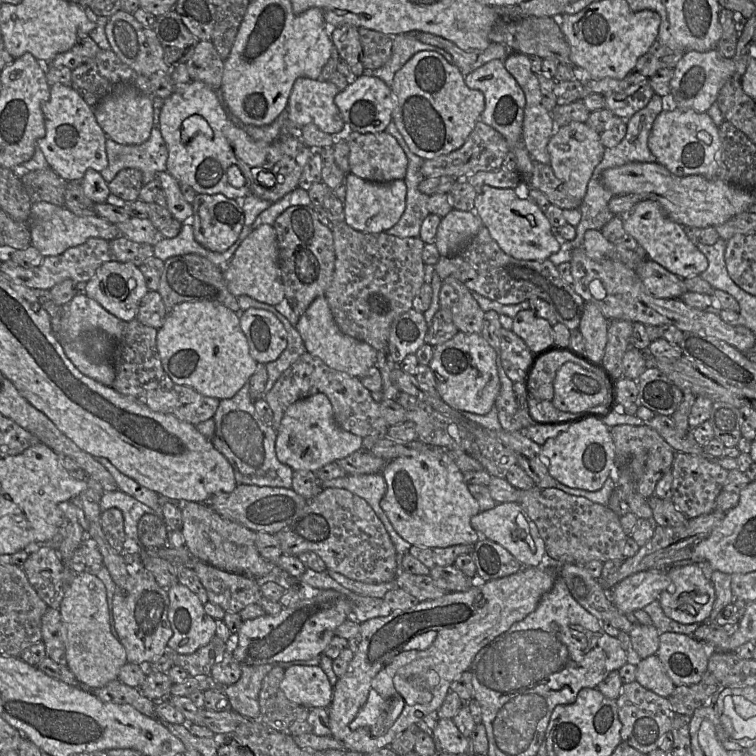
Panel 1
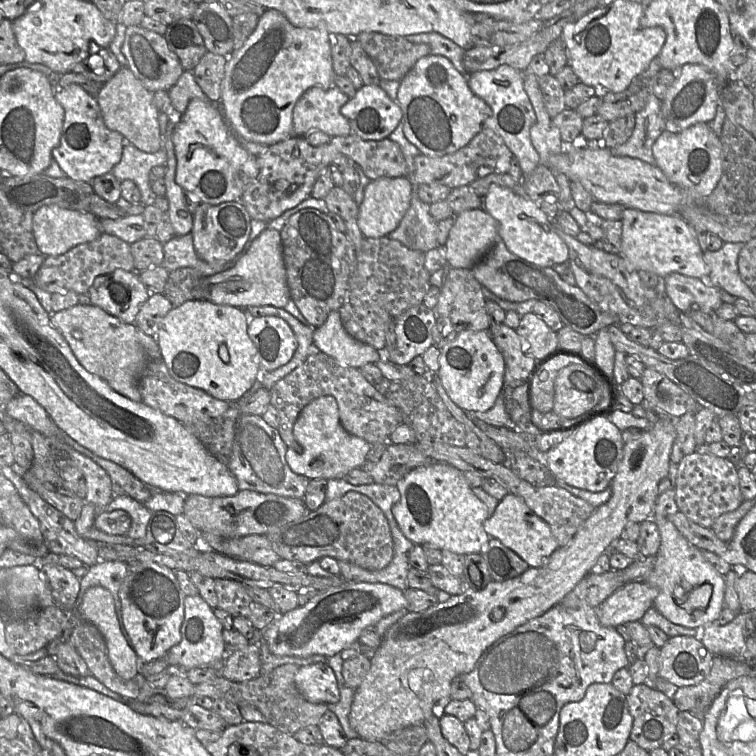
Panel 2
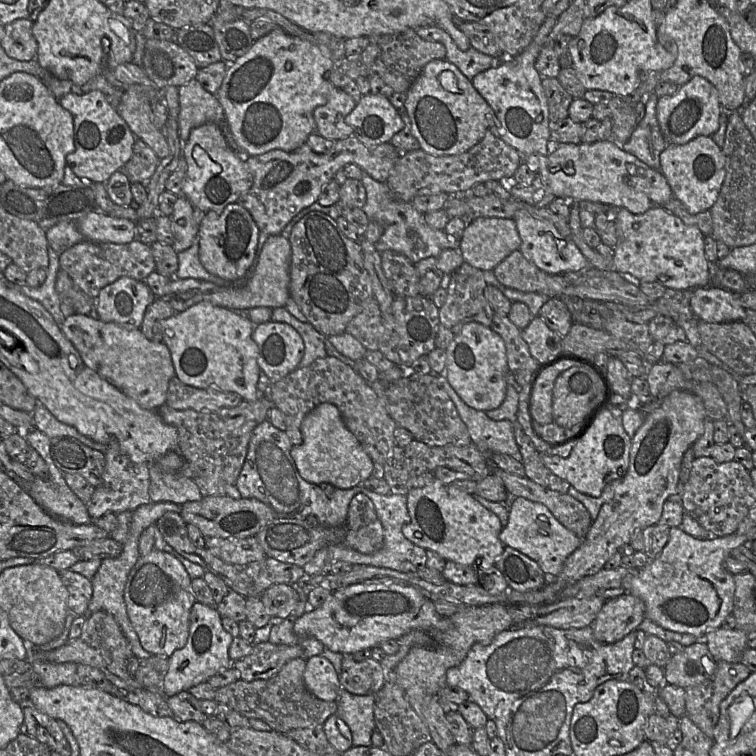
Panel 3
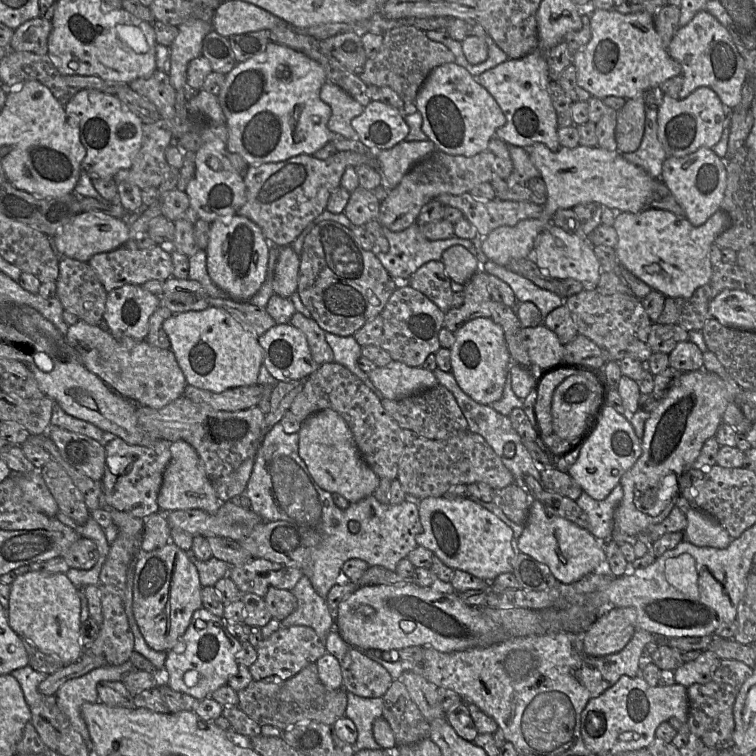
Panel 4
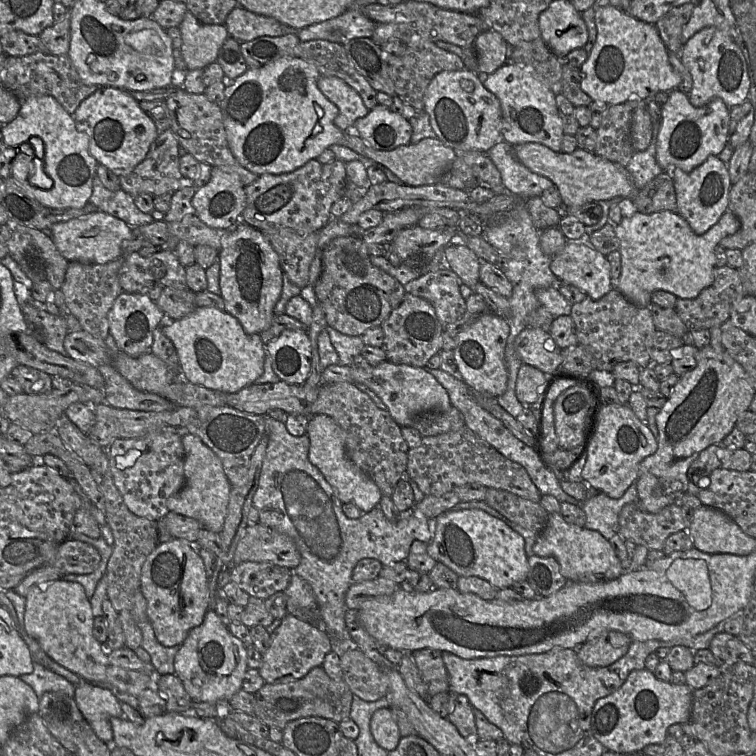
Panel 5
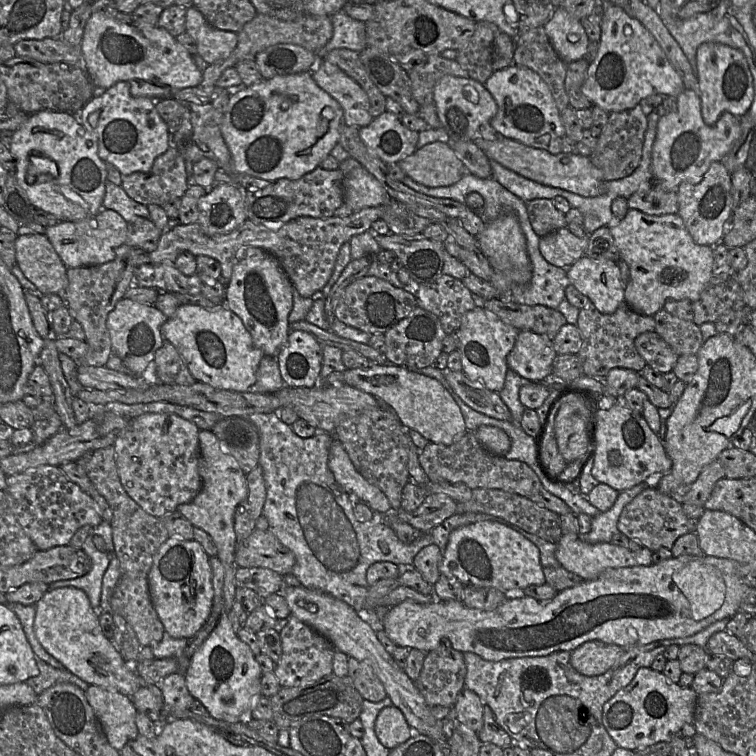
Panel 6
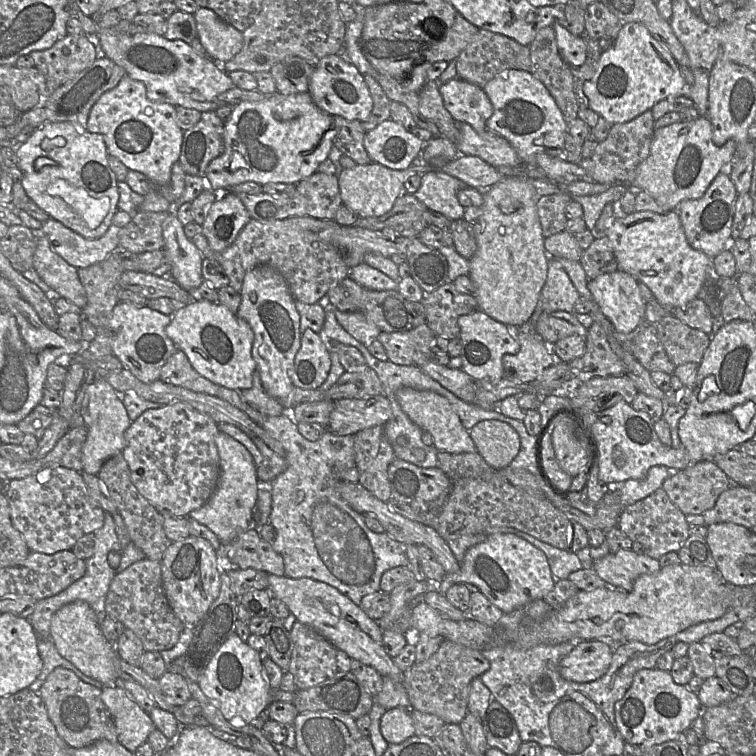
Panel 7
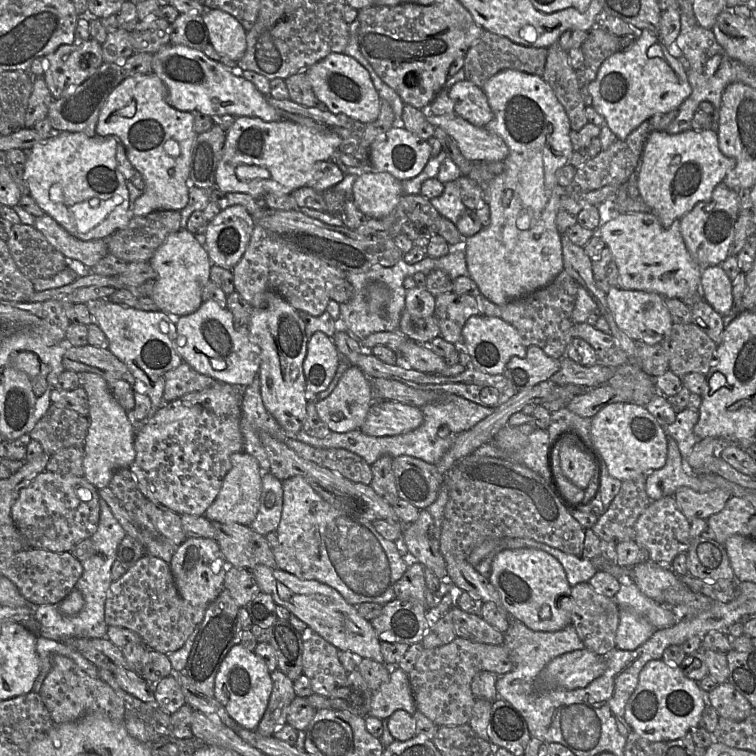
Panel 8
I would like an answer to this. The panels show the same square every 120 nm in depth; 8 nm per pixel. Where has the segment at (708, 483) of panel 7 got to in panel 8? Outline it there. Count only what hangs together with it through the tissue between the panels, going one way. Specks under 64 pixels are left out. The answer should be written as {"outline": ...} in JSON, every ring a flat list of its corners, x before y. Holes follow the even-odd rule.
{"outline":[[681,487,673,497,679,510,691,522,695,519,707,520,711,515,723,510,731,494,725,489,701,493,689,487]]}

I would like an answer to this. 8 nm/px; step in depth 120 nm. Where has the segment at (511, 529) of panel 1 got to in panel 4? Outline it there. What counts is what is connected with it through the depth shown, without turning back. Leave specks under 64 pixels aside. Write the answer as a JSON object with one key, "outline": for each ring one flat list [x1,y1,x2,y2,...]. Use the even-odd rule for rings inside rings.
{"outline":[[532,500,527,521,521,536,516,542,519,552,546,564,560,583,573,583,586,575,606,569,604,543,599,541,587,529,575,523,551,515,539,500]]}

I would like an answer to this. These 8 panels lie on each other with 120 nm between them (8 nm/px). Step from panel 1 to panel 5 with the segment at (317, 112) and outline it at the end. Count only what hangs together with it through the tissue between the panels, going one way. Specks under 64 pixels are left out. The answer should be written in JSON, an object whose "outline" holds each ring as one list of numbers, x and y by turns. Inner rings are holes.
{"outline":[[321,75,318,88,330,102,337,106,339,113,334,124,341,130,352,130,355,121,369,112,360,95,338,77]]}

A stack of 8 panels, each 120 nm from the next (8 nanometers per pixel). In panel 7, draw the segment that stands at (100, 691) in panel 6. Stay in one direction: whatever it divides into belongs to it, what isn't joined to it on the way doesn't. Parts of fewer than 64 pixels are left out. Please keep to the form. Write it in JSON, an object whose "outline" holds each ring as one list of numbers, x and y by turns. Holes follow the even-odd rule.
{"outline":[[103,687,101,699,113,719,117,742,134,753,139,746,146,743,149,734,156,729,148,713,120,687]]}

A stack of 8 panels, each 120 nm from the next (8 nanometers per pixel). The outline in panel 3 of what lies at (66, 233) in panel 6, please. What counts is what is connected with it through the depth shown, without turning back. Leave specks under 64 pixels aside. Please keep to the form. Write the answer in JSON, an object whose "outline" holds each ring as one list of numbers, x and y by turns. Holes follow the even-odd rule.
{"outline":[[94,210,77,221,84,240,125,244,134,240,137,221]]}

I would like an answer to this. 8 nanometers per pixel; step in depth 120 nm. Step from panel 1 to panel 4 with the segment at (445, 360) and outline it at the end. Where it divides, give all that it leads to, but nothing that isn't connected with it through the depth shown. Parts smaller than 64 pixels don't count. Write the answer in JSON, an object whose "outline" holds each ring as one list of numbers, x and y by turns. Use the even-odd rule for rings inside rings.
{"outline":[[479,317,467,322,454,334,451,352,451,373,459,387,475,402,491,405,502,397,509,371,510,354,503,328,491,318]]}

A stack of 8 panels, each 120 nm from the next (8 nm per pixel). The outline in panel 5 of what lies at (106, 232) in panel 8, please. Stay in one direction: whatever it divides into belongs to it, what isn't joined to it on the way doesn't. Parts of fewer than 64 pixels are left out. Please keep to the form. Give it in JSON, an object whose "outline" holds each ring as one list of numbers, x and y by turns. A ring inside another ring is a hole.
{"outline":[[31,96,21,100,21,108,17,117,1,126,2,141,7,148,17,149,11,162,11,177,28,196,47,208,67,209,82,208,92,194,93,180,96,177,98,162,90,154,89,136,82,130,63,106,52,96],[40,138,44,143,43,169,52,179,50,189,38,188,28,181,28,173,33,169,35,147,31,148,29,140]]}

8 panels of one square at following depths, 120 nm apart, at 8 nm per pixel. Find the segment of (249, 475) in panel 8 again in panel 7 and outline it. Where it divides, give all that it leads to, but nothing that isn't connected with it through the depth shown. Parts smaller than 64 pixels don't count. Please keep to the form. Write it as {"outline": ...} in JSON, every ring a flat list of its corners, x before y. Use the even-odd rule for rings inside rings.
{"outline":[[219,432,215,437,215,443,220,460,220,476,216,490,203,506,191,511,188,517,208,527,217,535,223,546,253,526,258,497,258,477,251,454,240,442]]}

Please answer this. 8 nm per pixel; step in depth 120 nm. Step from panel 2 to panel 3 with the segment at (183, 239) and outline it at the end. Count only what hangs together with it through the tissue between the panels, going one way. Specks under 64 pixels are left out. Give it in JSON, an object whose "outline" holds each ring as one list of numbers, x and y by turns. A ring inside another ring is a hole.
{"outline":[[197,238,188,249,178,253,178,269,174,277,201,279,219,286,230,286,232,284,232,281,211,274,203,267,199,259,199,242]]}

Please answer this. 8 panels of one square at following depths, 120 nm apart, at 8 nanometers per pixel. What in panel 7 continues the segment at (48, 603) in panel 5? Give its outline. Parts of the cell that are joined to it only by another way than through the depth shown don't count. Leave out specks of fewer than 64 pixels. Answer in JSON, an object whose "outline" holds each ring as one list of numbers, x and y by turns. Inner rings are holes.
{"outline":[[76,600,61,607,51,619,49,638,60,655,85,675,105,686,113,686,119,680,115,646,104,637,96,614,87,602]]}

